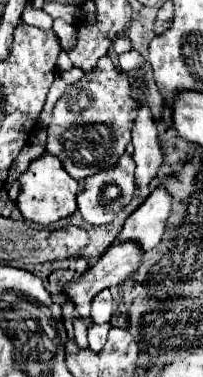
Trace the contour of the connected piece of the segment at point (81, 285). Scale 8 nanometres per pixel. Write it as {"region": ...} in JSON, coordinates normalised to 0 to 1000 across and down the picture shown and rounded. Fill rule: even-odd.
{"region":[[[611,639],[611,645],[562,645],[542,650],[512,676],[483,687],[483,698],[463,708],[443,708],[394,740],[315,756],[315,777],[365,798],[374,809],[374,825],[394,841],[433,841],[443,836],[443,814],[453,814],[453,793],[473,788],[473,777],[493,777],[502,767],[542,767],[542,761],[581,761],[601,756],[631,735],[650,735],[680,708],[700,703],[700,676],[709,676],[709,660],[660,645],[660,639]]]}

